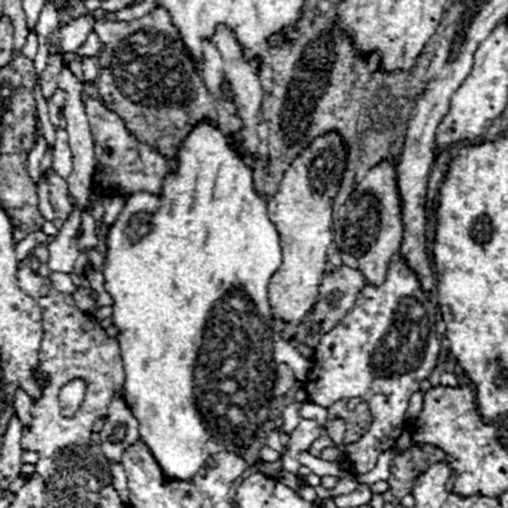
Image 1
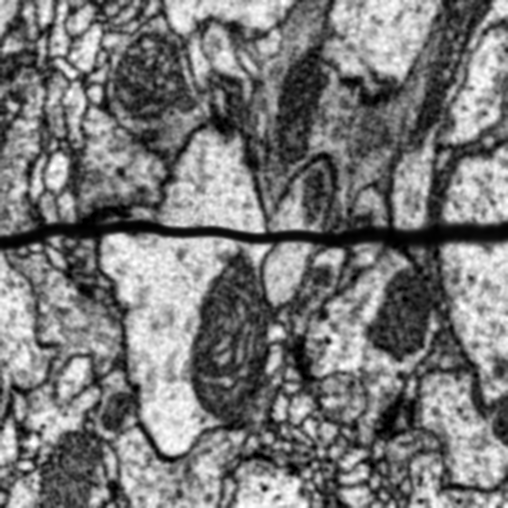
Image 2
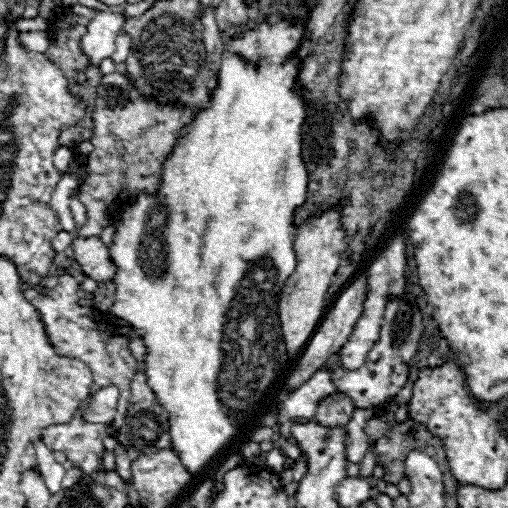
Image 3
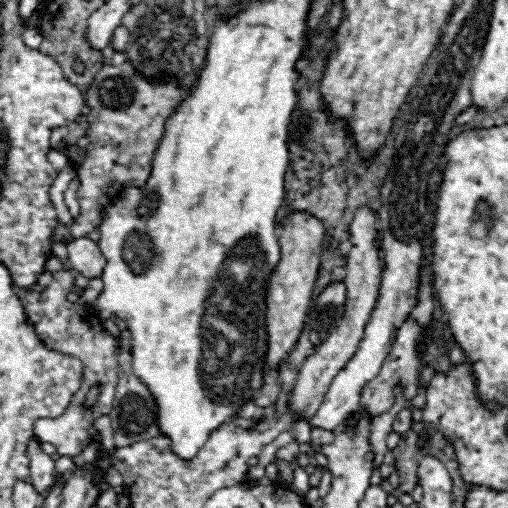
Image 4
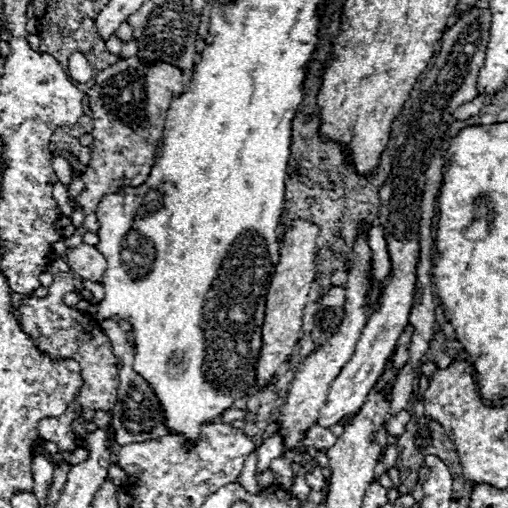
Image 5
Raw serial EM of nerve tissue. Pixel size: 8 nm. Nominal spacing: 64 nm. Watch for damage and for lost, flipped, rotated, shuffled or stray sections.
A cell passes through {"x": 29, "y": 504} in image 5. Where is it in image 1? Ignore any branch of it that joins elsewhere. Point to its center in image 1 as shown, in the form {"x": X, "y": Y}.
{"x": 12, "y": 452}

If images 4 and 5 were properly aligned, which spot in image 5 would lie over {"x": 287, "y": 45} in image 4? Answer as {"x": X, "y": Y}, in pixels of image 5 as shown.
{"x": 287, "y": 45}

